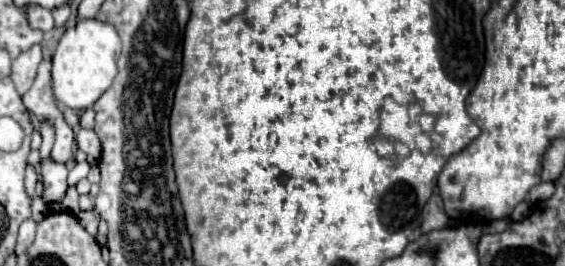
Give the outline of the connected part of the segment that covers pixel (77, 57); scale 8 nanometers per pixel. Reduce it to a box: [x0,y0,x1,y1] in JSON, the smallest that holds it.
[53,18,121,110]

